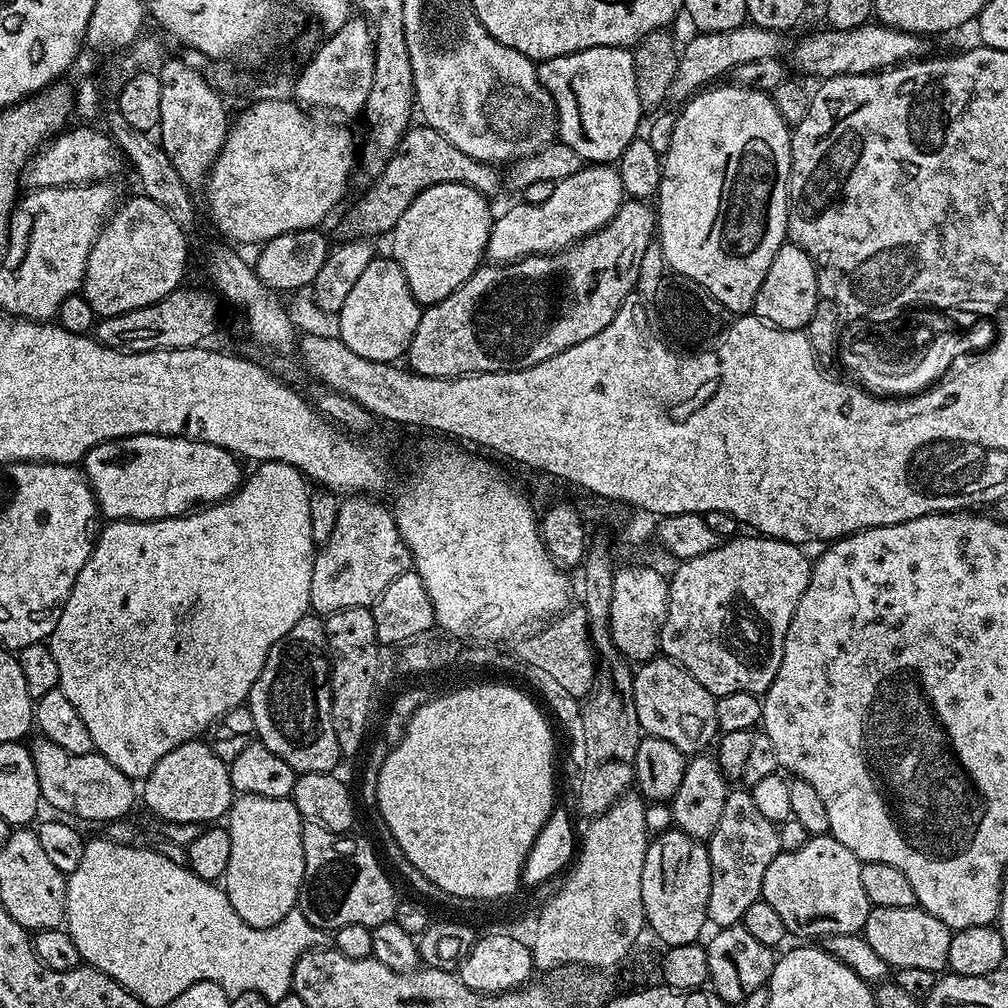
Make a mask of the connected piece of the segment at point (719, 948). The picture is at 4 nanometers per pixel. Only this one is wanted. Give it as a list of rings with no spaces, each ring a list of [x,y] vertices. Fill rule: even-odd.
[[[743,923],[716,928],[713,933],[713,936],[709,935],[706,940],[706,962],[711,991],[719,996],[725,1005],[743,1005],[745,998],[754,994],[754,990],[767,985],[778,959],[777,953],[756,941],[744,928]]]

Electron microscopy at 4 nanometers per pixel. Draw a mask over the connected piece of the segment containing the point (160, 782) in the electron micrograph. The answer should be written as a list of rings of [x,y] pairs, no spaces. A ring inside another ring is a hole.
[[[200,738],[170,750],[170,754],[166,754],[166,758],[162,758],[162,762],[158,762],[158,766],[154,766],[154,770],[150,770],[150,774],[143,781],[142,787],[144,787],[142,800],[144,796],[145,806],[154,815],[161,816],[161,821],[169,824],[198,822],[205,826],[211,825],[213,822],[219,821],[216,820],[219,816],[220,819],[227,817],[228,809],[232,807],[234,799],[228,764],[222,758],[218,758],[218,754],[214,754],[214,750],[210,750],[208,743]]]

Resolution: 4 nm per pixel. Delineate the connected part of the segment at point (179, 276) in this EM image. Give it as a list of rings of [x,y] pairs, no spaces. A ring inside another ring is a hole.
[[[143,194],[135,195],[109,216],[86,262],[82,295],[100,318],[150,306],[185,283],[189,237],[158,202]]]

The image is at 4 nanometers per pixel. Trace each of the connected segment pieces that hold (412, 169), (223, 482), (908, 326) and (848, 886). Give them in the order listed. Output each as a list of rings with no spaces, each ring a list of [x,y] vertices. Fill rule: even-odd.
[[[427,126],[409,127],[408,131],[398,142],[396,152],[386,162],[380,176],[371,181],[372,184],[365,192],[364,197],[349,210],[340,224],[340,232],[345,241],[377,238],[391,233],[393,226],[406,214],[406,206],[422,194],[430,186],[439,184],[465,184],[478,190],[483,196],[492,198],[502,184],[502,176],[491,164],[483,164],[481,160],[470,158],[470,154],[462,154],[450,138],[442,138],[438,130]]]
[[[138,434],[123,436],[94,446],[84,455],[82,471],[96,496],[101,517],[113,520],[165,520],[171,516],[187,516],[201,506],[211,506],[227,500],[242,483],[241,461],[222,446],[201,440],[187,440],[184,436]]]
[[[912,310],[881,324],[852,322],[840,333],[839,363],[844,363],[865,389],[876,394],[903,398],[933,385],[958,358],[977,351],[978,343],[968,332],[959,332],[947,315],[936,310]]]
[[[831,834],[809,836],[806,846],[781,852],[762,878],[762,899],[774,906],[774,911],[786,922],[789,933],[795,936],[833,936],[834,934],[863,933],[872,903],[862,890],[860,859]]]

